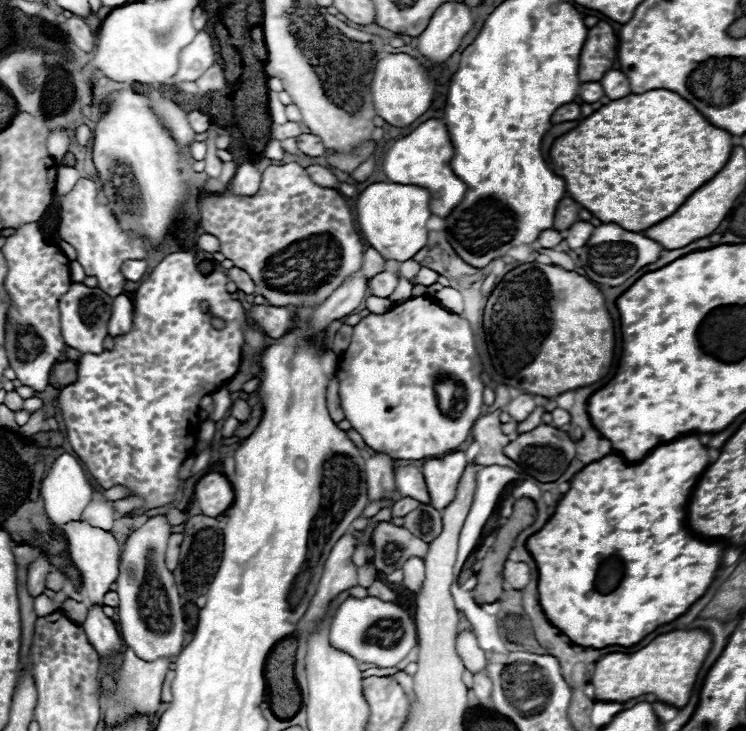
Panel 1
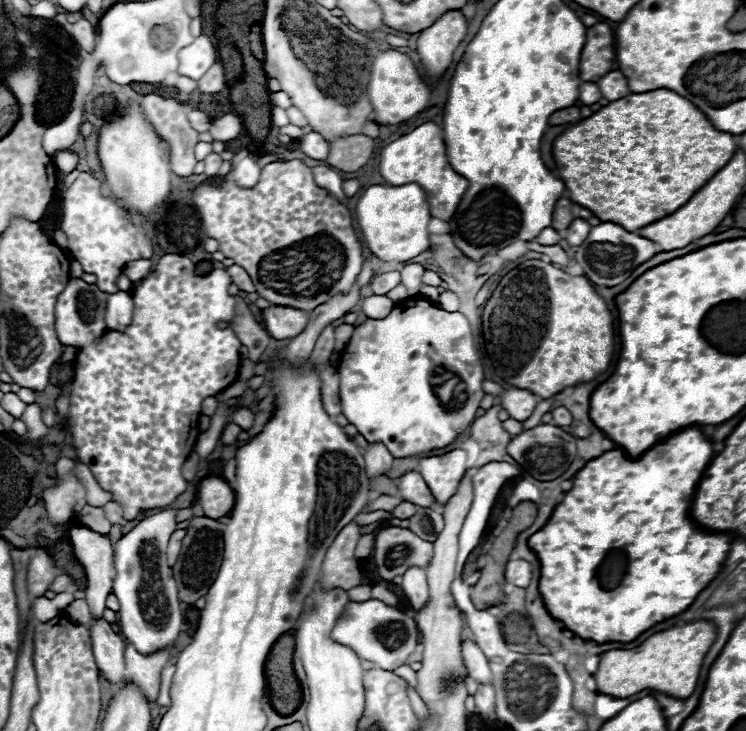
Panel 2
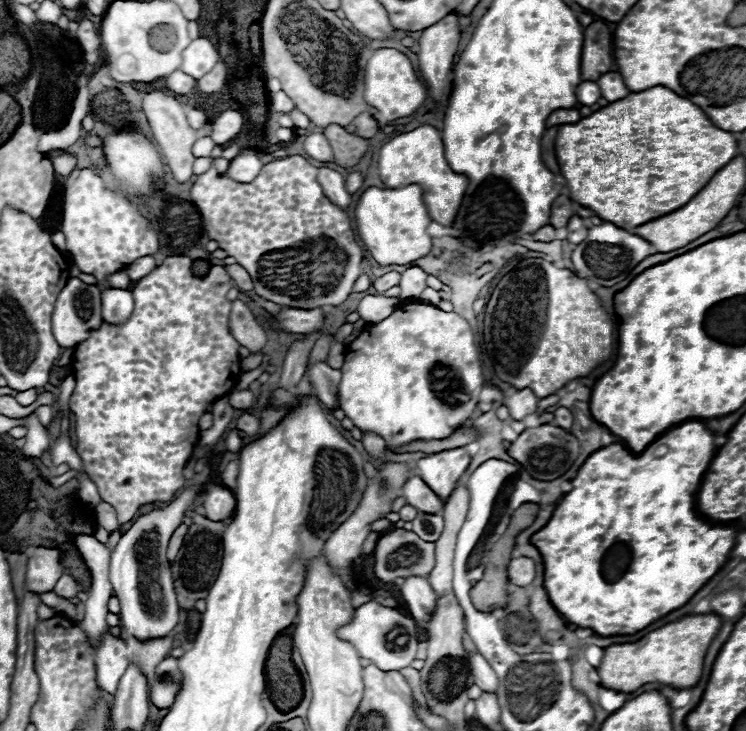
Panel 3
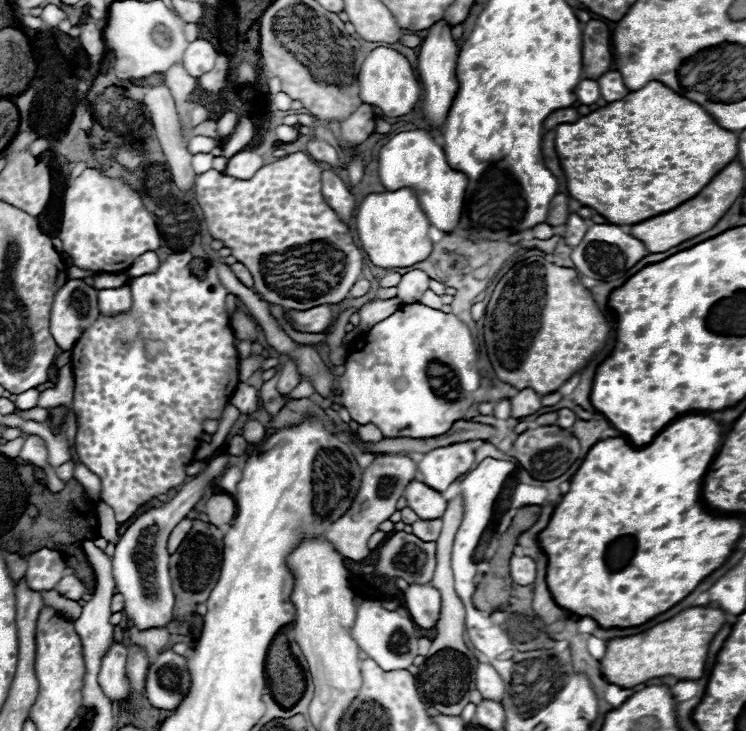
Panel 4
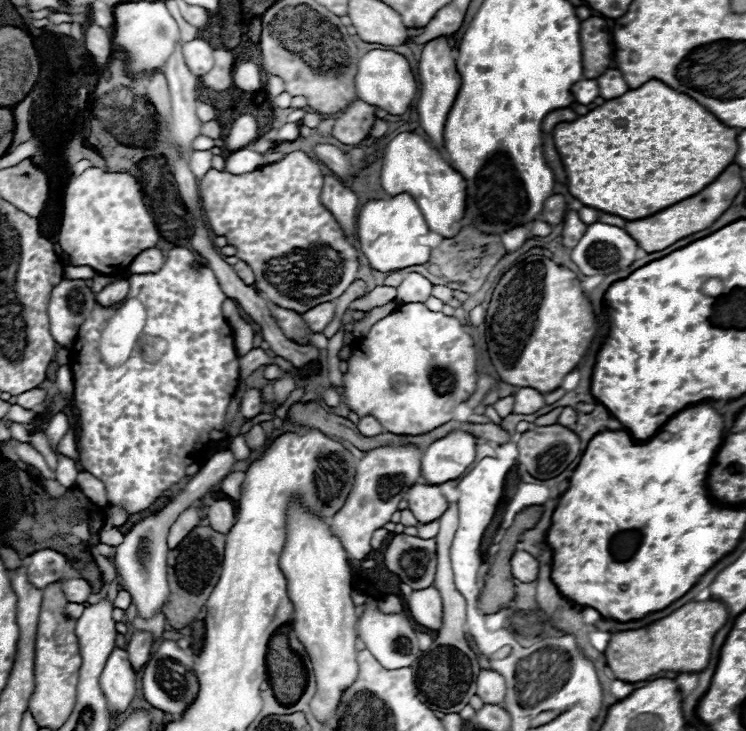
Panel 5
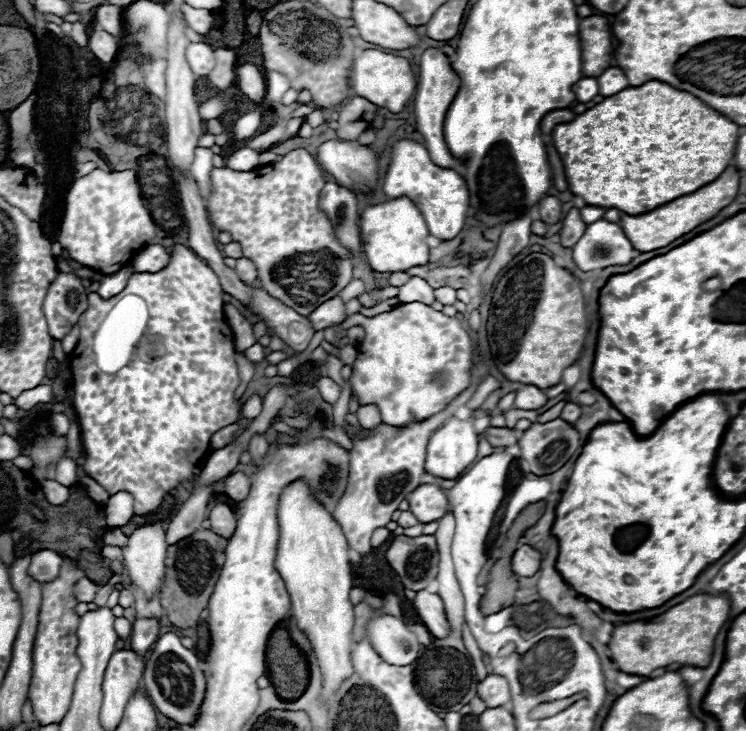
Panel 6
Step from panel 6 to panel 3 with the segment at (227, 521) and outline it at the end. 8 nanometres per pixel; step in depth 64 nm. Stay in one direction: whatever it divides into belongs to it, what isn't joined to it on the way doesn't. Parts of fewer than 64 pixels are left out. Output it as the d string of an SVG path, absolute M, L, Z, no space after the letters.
M212 484L206 488L204 510L208 520L214 520L214 522L226 520L234 514L234 508L236 508L236 500L228 488L224 488L222 484Z

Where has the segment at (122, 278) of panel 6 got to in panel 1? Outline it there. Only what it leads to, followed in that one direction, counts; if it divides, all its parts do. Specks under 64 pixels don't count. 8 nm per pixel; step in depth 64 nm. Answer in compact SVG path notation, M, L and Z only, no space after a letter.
M120 294L112 302L112 316L108 322L110 336L122 336L132 328L132 300L126 294Z

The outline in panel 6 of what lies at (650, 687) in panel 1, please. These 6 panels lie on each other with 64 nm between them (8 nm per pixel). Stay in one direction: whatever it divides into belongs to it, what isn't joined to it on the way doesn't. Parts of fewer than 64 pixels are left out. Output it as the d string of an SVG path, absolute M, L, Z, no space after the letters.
M696 594L684 602L672 606L664 614L652 620L634 620L614 628L610 640L610 658L618 664L620 670L638 676L650 676L656 668L668 664L698 666L704 668L712 660L714 640L722 624L728 620L730 602L724 594Z

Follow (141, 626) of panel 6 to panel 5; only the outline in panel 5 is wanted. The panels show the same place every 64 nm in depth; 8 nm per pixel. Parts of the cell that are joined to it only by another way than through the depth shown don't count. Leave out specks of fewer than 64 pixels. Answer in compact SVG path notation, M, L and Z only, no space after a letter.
M134 632L130 642L128 642L128 654L130 654L130 662L134 666L136 672L142 672L144 664L150 658L150 648L152 646L152 634L150 632Z

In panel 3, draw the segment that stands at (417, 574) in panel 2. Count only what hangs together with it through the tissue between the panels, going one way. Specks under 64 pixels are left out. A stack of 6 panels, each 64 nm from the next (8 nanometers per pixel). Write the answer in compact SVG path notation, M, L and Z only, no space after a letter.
M406 578L400 592L414 622L426 624L428 618L432 618L432 610L436 610L436 592L432 590L430 582L426 578Z

